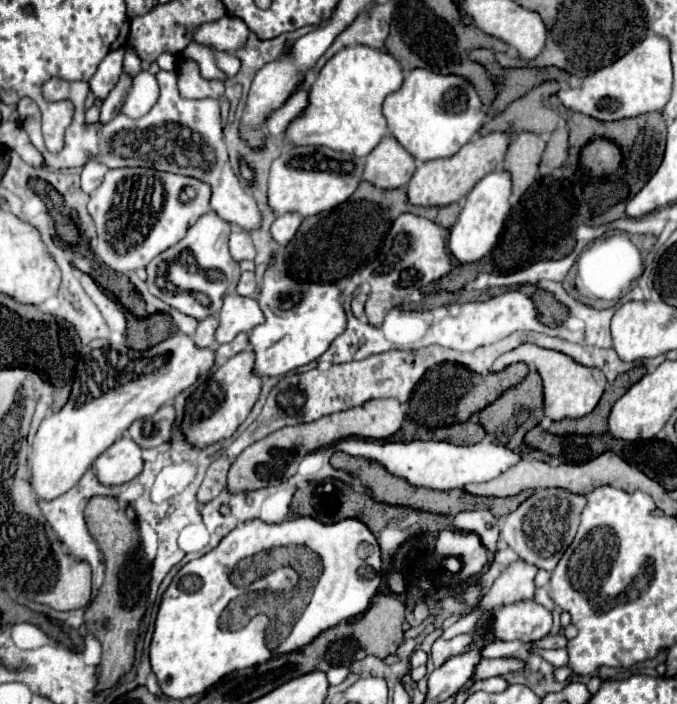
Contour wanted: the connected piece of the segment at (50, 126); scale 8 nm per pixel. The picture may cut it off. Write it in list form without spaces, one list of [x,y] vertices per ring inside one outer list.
[[[46,102],[42,110],[44,142],[50,152],[58,152],[64,144],[64,132],[72,122],[72,104],[68,102]]]

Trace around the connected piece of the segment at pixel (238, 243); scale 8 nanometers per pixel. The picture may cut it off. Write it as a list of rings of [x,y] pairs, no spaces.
[[[236,228],[232,230],[230,234],[230,254],[234,260],[254,260],[256,256],[256,250],[254,250],[254,244],[252,244],[252,238],[248,232]]]

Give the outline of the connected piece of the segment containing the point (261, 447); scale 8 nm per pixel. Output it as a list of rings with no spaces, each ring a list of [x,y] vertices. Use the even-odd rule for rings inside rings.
[[[380,398],[380,400],[370,400],[368,404],[336,412],[332,416],[324,416],[320,420],[314,420],[312,424],[298,424],[298,426],[288,426],[272,432],[264,440],[248,446],[236,462],[230,466],[228,472],[228,492],[240,494],[248,490],[258,490],[264,486],[272,484],[282,484],[290,476],[296,474],[296,468],[300,460],[318,450],[324,448],[332,442],[338,442],[342,438],[368,438],[368,440],[386,440],[392,434],[400,430],[406,414],[400,408],[400,402],[396,398]]]

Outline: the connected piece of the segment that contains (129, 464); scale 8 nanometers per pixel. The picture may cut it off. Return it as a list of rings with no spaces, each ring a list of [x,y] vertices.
[[[128,436],[116,440],[94,462],[94,472],[100,484],[120,486],[134,480],[142,472],[142,448],[132,444]]]

